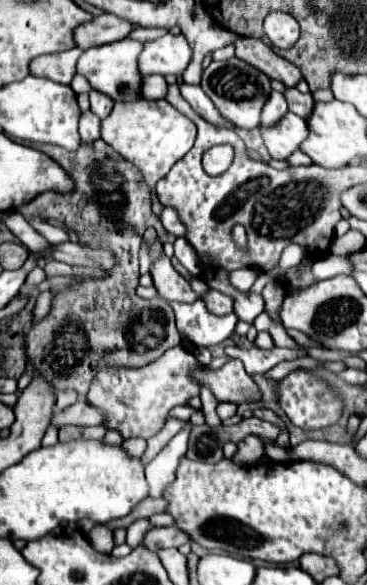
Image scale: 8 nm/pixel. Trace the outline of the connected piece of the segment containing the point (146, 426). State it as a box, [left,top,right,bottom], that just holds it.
[86,346,198,438]

